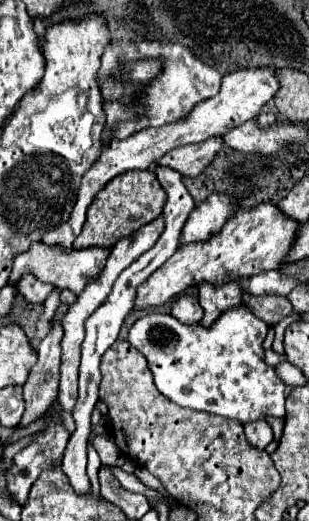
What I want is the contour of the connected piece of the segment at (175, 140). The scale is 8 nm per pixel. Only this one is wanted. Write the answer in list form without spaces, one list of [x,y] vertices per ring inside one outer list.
[[[258,67],[258,69],[244,69],[244,71],[236,71],[230,73],[222,79],[222,89],[216,97],[210,97],[202,103],[198,103],[190,115],[182,117],[176,123],[164,125],[164,127],[148,127],[142,129],[140,133],[132,133],[130,137],[118,141],[110,141],[106,147],[102,147],[100,157],[94,161],[94,165],[90,167],[90,171],[82,177],[80,189],[78,189],[78,201],[76,207],[70,215],[70,219],[66,223],[62,223],[58,229],[50,231],[44,235],[44,243],[46,245],[62,245],[66,249],[72,247],[72,241],[78,237],[84,219],[86,219],[86,209],[90,205],[90,201],[94,199],[94,195],[104,189],[104,185],[108,181],[112,181],[116,175],[124,173],[124,171],[132,171],[132,169],[150,169],[152,163],[160,161],[170,149],[180,147],[180,145],[188,145],[188,143],[200,143],[208,137],[214,135],[224,135],[228,133],[228,129],[234,129],[238,125],[242,125],[244,121],[256,119],[262,111],[262,105],[266,105],[274,93],[278,91],[278,79],[274,77],[274,69],[270,67]]]

